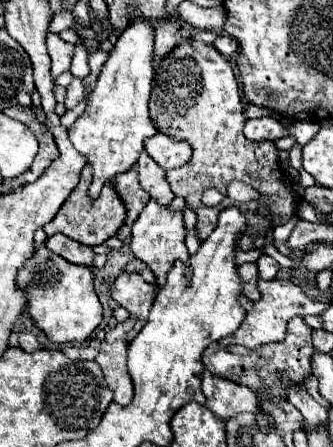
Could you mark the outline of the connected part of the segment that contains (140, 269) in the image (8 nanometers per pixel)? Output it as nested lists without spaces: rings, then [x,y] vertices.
[[[134,258],[134,260],[130,260],[130,262],[124,266],[124,270],[126,270],[126,272],[138,272],[138,274],[142,274],[142,276],[144,276],[144,280],[146,280],[146,282],[150,282],[152,286],[156,284],[156,278],[152,276],[152,270],[150,270],[142,260],[136,260],[136,258]]]

